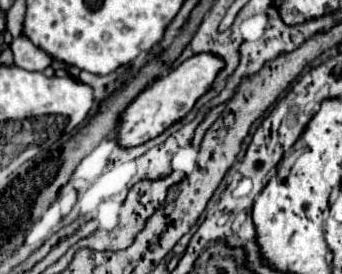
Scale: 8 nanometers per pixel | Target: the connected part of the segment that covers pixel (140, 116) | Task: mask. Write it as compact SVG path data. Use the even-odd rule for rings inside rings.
M201 52L195 54L191 58L187 58L183 64L179 64L173 72L169 72L167 76L157 78L149 88L145 88L131 104L129 108L121 114L121 132L119 132L119 144L123 148L131 148L131 146L139 146L155 136L159 136L163 130L167 130L169 126L173 126L175 122L179 122L183 116L187 116L191 112L191 108L195 106L195 102L211 90L213 80L217 78L217 74L225 68L225 60L217 54L209 54L209 52Z

